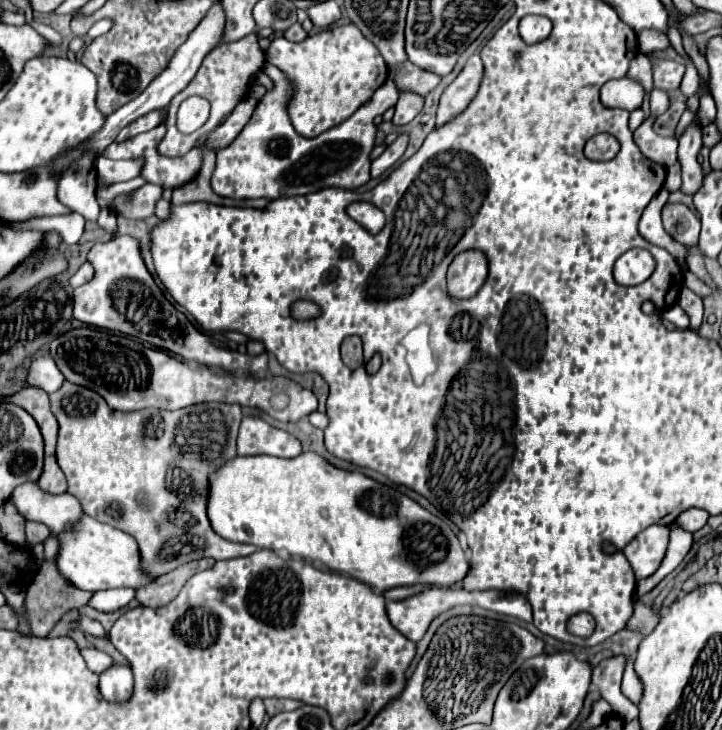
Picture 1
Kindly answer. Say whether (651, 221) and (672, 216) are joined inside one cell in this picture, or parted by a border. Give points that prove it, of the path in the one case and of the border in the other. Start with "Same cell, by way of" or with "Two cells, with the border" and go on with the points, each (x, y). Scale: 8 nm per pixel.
Two cells, with the border (666, 205), (661, 213), (663, 227), (665, 227), (665, 231), (675, 241), (684, 246)

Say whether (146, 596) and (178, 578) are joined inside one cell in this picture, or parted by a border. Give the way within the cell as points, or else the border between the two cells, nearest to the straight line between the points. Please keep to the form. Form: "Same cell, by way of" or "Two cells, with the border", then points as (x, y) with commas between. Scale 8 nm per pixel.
Same cell, by way of (155, 593)

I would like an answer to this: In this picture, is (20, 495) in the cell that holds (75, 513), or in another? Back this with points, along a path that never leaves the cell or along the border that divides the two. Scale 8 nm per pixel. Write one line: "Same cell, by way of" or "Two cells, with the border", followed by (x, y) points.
Same cell, by way of (48, 512)

